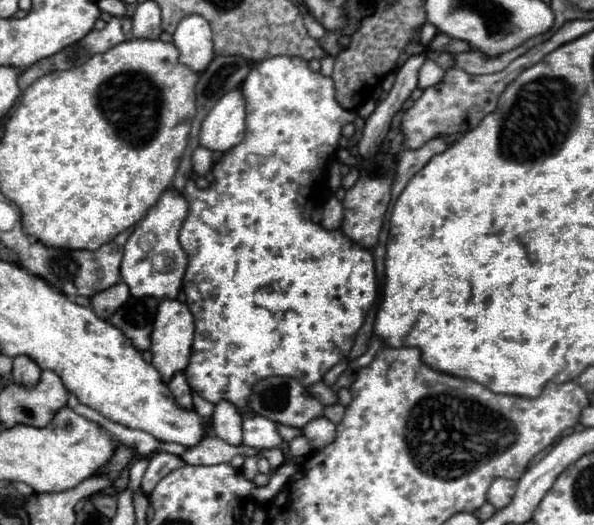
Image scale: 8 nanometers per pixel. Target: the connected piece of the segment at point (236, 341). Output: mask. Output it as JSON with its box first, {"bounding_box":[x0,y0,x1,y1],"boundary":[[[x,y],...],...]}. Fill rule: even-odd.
{"bounding_box":[179,55,377,457],"boundary":[[[279,55],[279,57],[271,57],[261,61],[243,81],[241,85],[243,97],[247,101],[247,129],[245,129],[245,139],[235,145],[233,149],[229,149],[211,169],[215,181],[206,189],[198,189],[193,180],[189,180],[183,189],[183,197],[189,201],[189,215],[181,227],[179,233],[179,241],[181,247],[185,249],[187,257],[189,257],[189,267],[185,271],[185,295],[187,295],[187,305],[195,317],[195,341],[191,347],[191,357],[189,357],[189,365],[185,369],[187,381],[189,385],[203,395],[203,399],[207,399],[209,403],[219,403],[221,399],[233,403],[243,419],[243,445],[253,447],[257,451],[265,451],[265,449],[281,449],[285,457],[289,457],[289,445],[287,441],[283,441],[283,437],[277,431],[277,425],[267,419],[261,417],[253,411],[249,411],[249,397],[251,397],[251,389],[257,381],[265,379],[265,377],[293,377],[304,387],[309,387],[317,381],[323,379],[323,375],[337,365],[341,359],[345,359],[351,351],[353,339],[359,331],[359,327],[363,325],[365,319],[365,311],[371,309],[371,305],[375,303],[377,297],[377,281],[375,281],[375,265],[373,265],[373,257],[369,261],[369,249],[357,245],[355,241],[351,241],[343,231],[327,231],[321,225],[311,221],[311,207],[309,207],[309,189],[313,187],[313,175],[317,175],[317,171],[323,169],[325,161],[329,157],[335,155],[337,147],[339,147],[339,137],[341,137],[341,129],[347,123],[355,121],[355,115],[347,109],[343,109],[337,99],[335,99],[335,87],[333,87],[333,79],[325,77],[317,71],[311,71],[307,61],[299,59],[299,57],[287,57],[287,55]],[[259,159],[267,159],[261,165],[255,165]]]}

